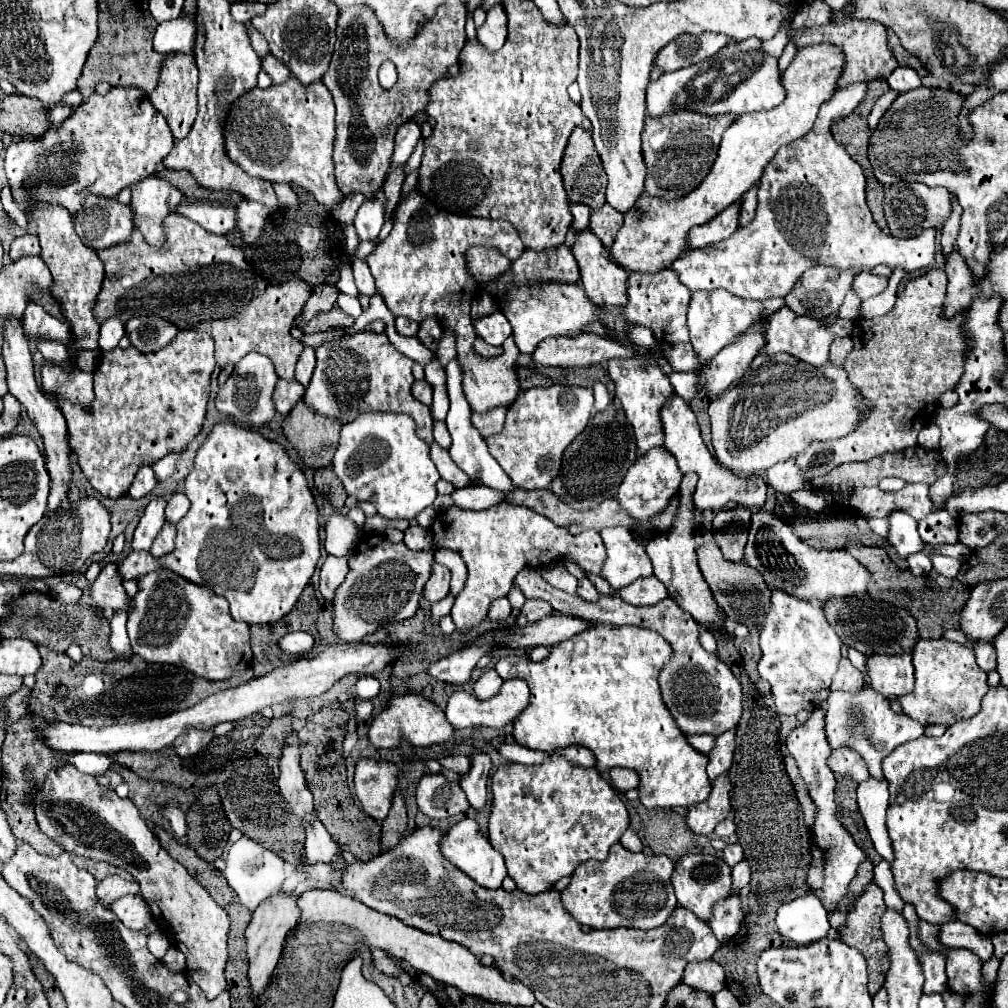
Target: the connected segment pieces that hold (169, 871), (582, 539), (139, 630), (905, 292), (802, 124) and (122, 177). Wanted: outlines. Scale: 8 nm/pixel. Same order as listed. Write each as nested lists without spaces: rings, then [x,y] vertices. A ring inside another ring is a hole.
[[[59,766],[51,770],[43,782],[43,786],[35,794],[35,820],[43,834],[47,834],[51,840],[59,842],[65,852],[77,854],[91,860],[103,860],[113,866],[125,868],[141,886],[141,896],[149,904],[151,914],[163,934],[169,936],[169,940],[185,954],[187,958],[187,974],[191,974],[191,980],[205,992],[209,1000],[217,998],[223,992],[225,986],[225,958],[227,958],[227,930],[229,930],[229,918],[225,910],[191,878],[191,874],[175,862],[159,844],[147,822],[141,818],[139,810],[129,798],[119,798],[113,790],[103,790],[95,782],[93,776],[79,772],[75,766]]]
[[[493,506],[479,512],[455,508],[451,514],[457,520],[437,518],[433,524],[433,534],[435,548],[449,548],[459,552],[469,570],[467,582],[457,594],[451,608],[451,618],[459,630],[469,630],[477,626],[487,616],[489,604],[495,598],[507,596],[511,582],[521,568],[543,570],[561,556],[573,556],[587,572],[599,574],[605,558],[605,544],[599,532],[585,530],[571,536],[569,530],[555,526],[549,518],[543,518],[529,508]]]
[[[169,570],[151,572],[147,578],[139,580],[139,590],[133,596],[133,608],[127,620],[127,632],[133,654],[139,654],[145,662],[181,666],[207,680],[225,680],[235,672],[249,668],[253,660],[249,624],[231,618],[227,600]]]
[[[929,270],[923,276],[909,280],[897,292],[897,302],[889,314],[883,314],[877,318],[857,318],[853,322],[853,332],[851,332],[853,350],[847,354],[841,368],[847,372],[853,388],[863,398],[869,398],[869,404],[865,406],[863,420],[857,424],[857,428],[851,434],[839,440],[815,442],[807,450],[797,454],[797,462],[801,470],[805,472],[807,480],[815,476],[825,476],[831,468],[845,462],[865,462],[887,452],[901,452],[901,450],[917,446],[917,434],[923,426],[929,424],[929,418],[937,408],[939,394],[953,390],[963,374],[965,338],[961,332],[961,322],[965,312],[957,314],[953,320],[941,320],[939,314],[943,310],[945,288],[947,288],[945,272]]]
[[[823,42],[801,48],[795,54],[791,66],[783,72],[783,86],[787,90],[785,102],[773,110],[739,116],[725,130],[711,172],[705,176],[701,186],[687,196],[669,202],[641,196],[631,214],[625,214],[625,222],[617,232],[613,246],[609,248],[611,262],[625,268],[627,272],[657,274],[669,268],[683,252],[689,250],[687,234],[693,226],[713,220],[721,210],[737,202],[755,182],[759,182],[763,168],[781,146],[791,144],[813,128],[819,106],[833,98],[843,68],[845,54],[833,44]]]
[[[113,86],[105,96],[89,96],[61,126],[53,126],[43,138],[11,144],[5,154],[5,172],[15,202],[23,202],[27,208],[35,200],[61,204],[75,214],[89,192],[115,198],[133,182],[153,176],[171,148],[173,134],[147,94]]]

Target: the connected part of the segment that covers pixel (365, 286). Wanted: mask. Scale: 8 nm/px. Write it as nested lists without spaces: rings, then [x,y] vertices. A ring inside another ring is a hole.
[[[351,258],[351,266],[353,266],[353,274],[355,274],[355,284],[359,288],[359,294],[365,294],[365,296],[373,296],[377,292],[375,288],[375,280],[369,272],[369,266],[365,260],[359,260],[359,258]]]

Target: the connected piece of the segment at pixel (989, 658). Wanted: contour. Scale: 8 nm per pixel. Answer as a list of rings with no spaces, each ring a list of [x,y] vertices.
[[[977,640],[973,642],[973,650],[975,650],[975,656],[977,656],[977,662],[979,666],[989,672],[995,664],[997,664],[997,654],[995,654],[995,646],[991,642],[983,642],[983,640]]]

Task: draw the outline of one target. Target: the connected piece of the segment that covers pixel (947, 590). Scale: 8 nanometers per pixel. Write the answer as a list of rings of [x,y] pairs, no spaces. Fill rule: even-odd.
[[[845,544],[845,550],[853,558],[857,558],[857,562],[861,562],[871,574],[869,596],[897,604],[909,610],[911,616],[917,618],[919,638],[943,638],[945,630],[959,628],[959,622],[961,622],[959,614],[965,602],[969,600],[969,592],[971,592],[965,584],[961,584],[959,580],[941,578],[941,576],[937,576],[937,584],[935,584],[935,580],[931,580],[929,576],[913,576],[909,570],[899,570],[897,564],[887,556],[883,548],[871,548],[863,544]]]

